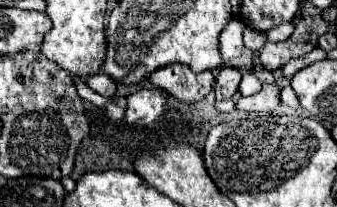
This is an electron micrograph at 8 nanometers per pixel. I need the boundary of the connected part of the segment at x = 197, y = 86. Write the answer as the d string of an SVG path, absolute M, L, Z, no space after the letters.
M165 66L149 76L157 88L165 90L179 102L199 102L213 88L213 74L209 70L193 74L187 66Z

